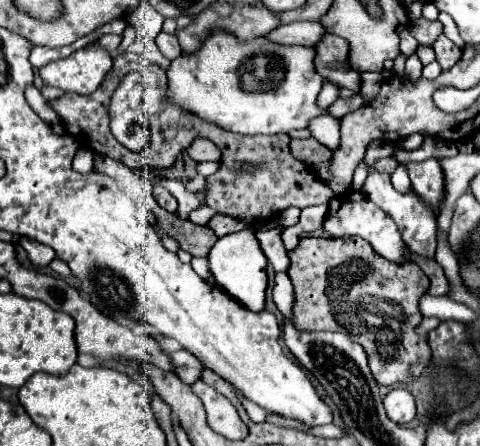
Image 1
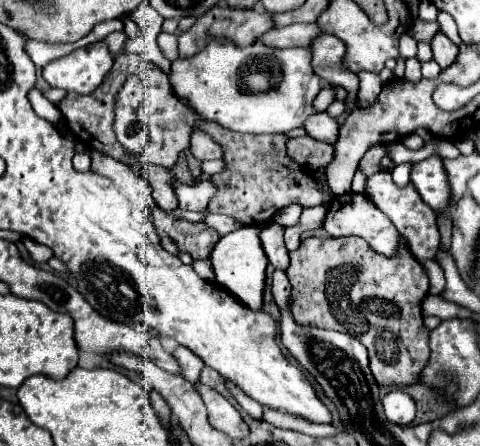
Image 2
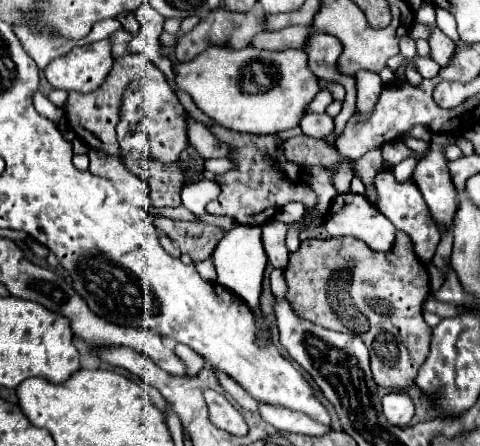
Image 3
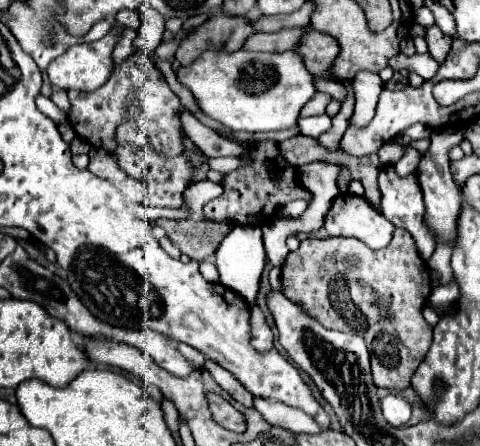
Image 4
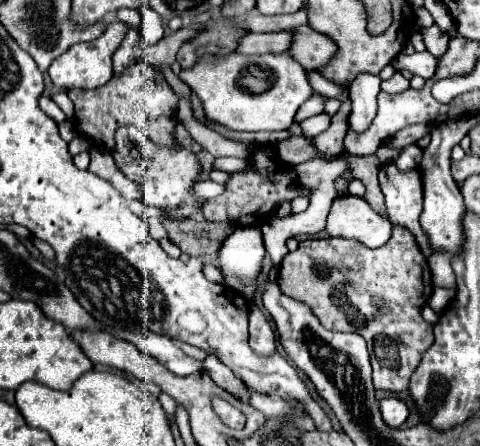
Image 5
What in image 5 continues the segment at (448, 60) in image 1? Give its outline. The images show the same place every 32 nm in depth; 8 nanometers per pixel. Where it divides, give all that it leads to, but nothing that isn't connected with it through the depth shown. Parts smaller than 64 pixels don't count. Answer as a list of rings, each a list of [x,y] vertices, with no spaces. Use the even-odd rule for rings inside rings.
[[[432,24],[430,28],[422,28],[422,38],[424,38],[424,44],[426,44],[426,50],[432,54],[432,56],[442,56],[446,52],[446,46],[448,46],[448,34],[442,32],[436,24]]]

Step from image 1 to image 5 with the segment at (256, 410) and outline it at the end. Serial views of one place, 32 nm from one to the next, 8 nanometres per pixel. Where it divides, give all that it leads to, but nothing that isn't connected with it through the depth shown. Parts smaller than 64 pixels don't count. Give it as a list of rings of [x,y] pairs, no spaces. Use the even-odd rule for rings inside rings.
[[[208,355],[204,360],[204,370],[208,371],[211,378],[234,397],[249,403],[249,392],[245,384],[225,366],[218,358]]]

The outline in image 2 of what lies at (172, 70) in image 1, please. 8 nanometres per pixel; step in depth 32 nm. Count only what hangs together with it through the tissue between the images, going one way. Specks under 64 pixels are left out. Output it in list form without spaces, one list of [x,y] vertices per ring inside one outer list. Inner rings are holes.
[[[212,40],[200,54],[188,60],[174,60],[170,70],[172,92],[178,98],[186,98],[190,106],[200,112],[206,120],[212,120],[228,130],[248,132],[248,134],[282,134],[292,128],[300,128],[302,122],[314,114],[312,100],[320,92],[320,78],[310,66],[308,48],[284,48],[272,50],[262,44],[252,44],[246,48],[234,46],[230,40]]]

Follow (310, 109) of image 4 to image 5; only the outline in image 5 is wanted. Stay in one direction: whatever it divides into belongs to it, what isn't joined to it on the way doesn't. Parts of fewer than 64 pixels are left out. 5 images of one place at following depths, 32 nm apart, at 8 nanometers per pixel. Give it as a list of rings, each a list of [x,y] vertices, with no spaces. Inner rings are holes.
[[[312,94],[312,96],[300,106],[300,110],[296,112],[296,124],[302,122],[302,120],[306,120],[306,118],[310,118],[310,116],[314,116],[314,114],[320,114],[322,110],[324,110],[324,100],[322,100],[322,96],[320,96],[320,94]]]

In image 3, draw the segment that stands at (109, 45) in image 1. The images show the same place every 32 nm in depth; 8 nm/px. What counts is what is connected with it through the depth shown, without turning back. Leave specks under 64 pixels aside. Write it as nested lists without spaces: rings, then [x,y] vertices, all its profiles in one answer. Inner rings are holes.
[[[120,28],[118,32],[112,34],[112,56],[114,56],[114,60],[128,54],[128,44],[130,44],[132,38],[134,38],[134,34],[124,30],[124,28]]]

